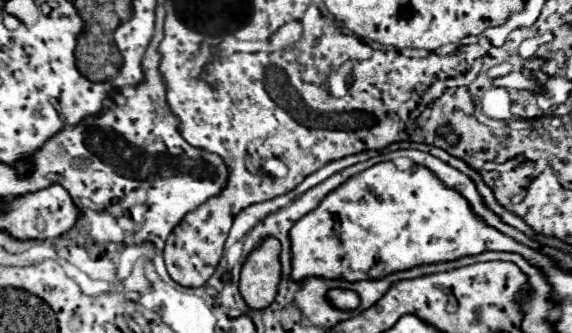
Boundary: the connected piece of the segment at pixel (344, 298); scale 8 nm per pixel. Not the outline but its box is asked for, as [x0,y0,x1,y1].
[327,289,359,311]

